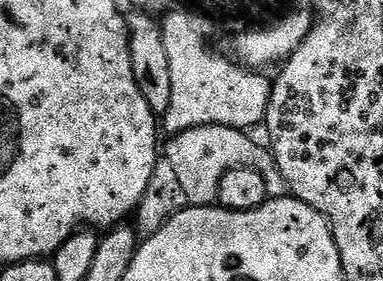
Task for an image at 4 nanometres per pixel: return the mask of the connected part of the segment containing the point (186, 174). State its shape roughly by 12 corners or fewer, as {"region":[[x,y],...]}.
{"region":[[207,124],[174,134],[163,157],[188,206],[214,206],[231,169],[255,169],[290,198],[268,146]]}

